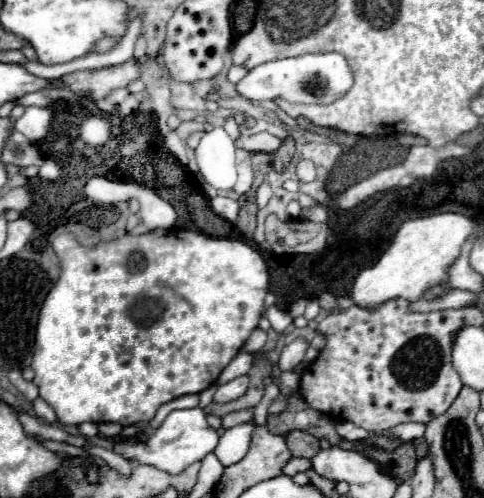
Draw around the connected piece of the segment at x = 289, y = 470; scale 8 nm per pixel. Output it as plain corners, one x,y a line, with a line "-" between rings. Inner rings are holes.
291,457
291,459
285,463
283,473
289,475
289,477
293,477
295,473
299,473
299,471
307,471
309,467
311,467
311,461
309,461
309,459
303,459
303,457

